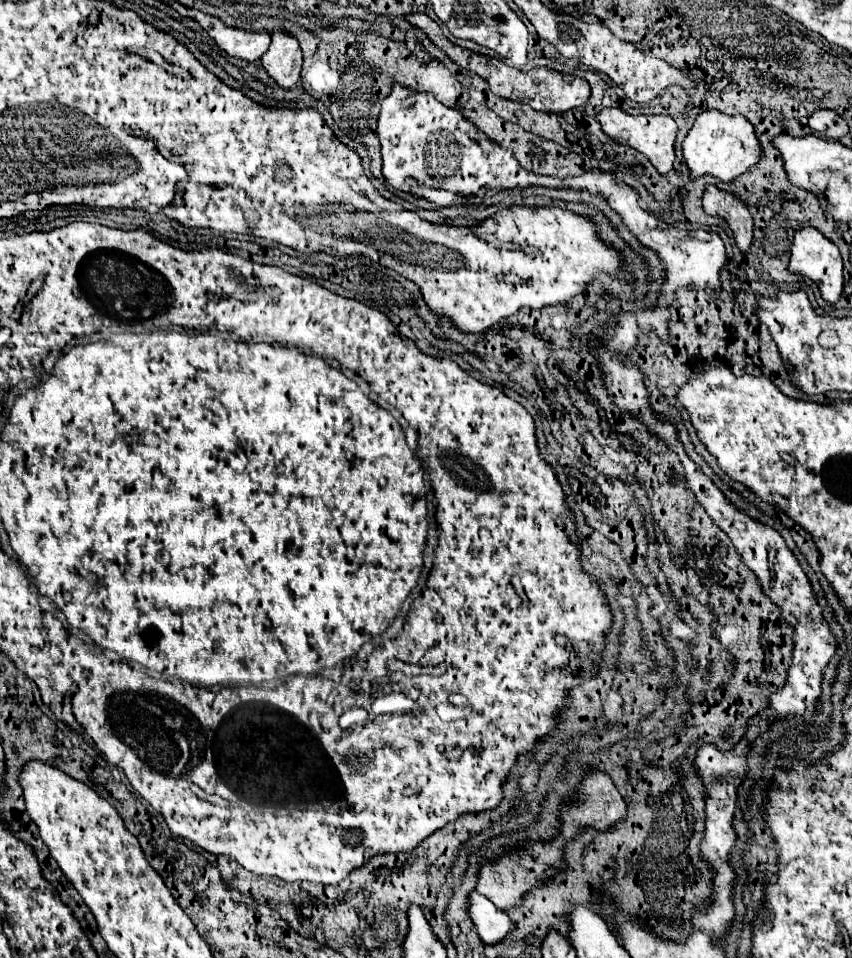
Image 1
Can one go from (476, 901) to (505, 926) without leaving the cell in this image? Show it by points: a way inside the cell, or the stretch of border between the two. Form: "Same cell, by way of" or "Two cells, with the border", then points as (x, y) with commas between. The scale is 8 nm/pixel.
Same cell, by way of (490, 914)

